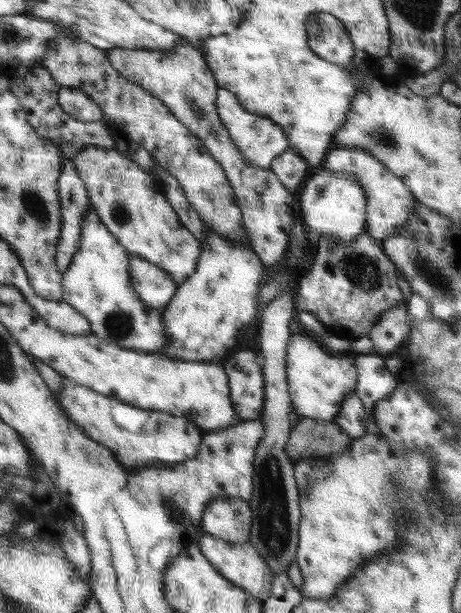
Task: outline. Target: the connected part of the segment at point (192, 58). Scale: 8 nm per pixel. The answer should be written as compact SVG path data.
M179 39L177 45L171 51L157 51L149 49L129 50L127 48L115 47L106 53L110 63L119 71L119 74L135 83L137 86L149 91L152 95L162 100L167 108L208 148L211 156L223 167L226 177L232 184L237 207L241 210L246 236L253 247L258 258L269 268L279 260L285 258L289 243L289 232L291 231L295 208L293 208L292 192L281 184L276 174L270 169L265 169L253 163L245 161L245 157L239 153L239 149L233 143L227 127L219 118L216 105L217 82L212 70L205 64L204 56L199 49L193 47L189 41Z

